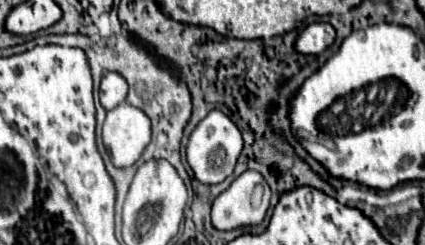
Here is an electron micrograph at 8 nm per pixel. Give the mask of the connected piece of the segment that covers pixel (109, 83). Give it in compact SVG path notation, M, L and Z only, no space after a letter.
M106 73L102 77L100 83L100 103L106 111L114 109L116 105L120 105L126 99L128 93L128 85L126 81L118 75L118 73Z

